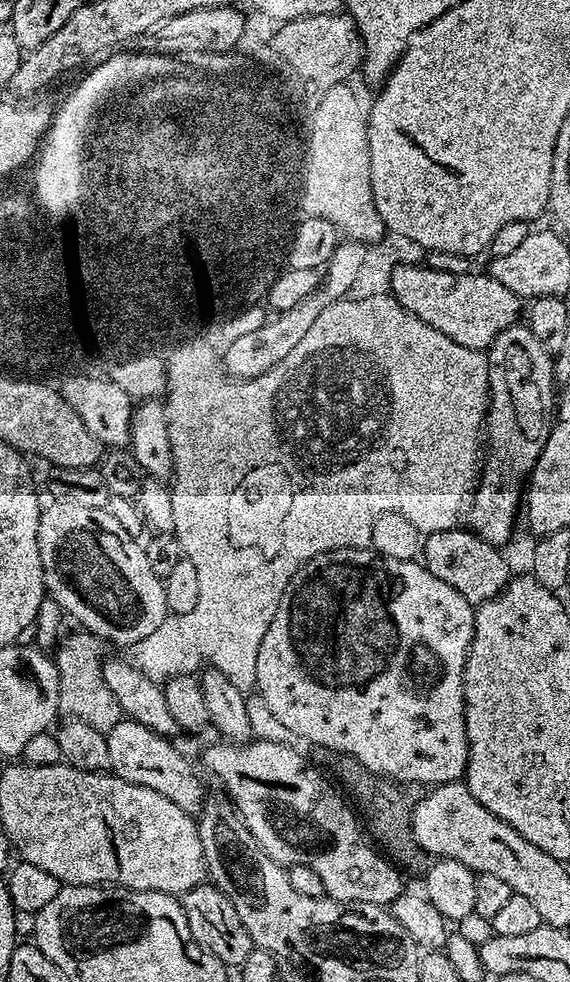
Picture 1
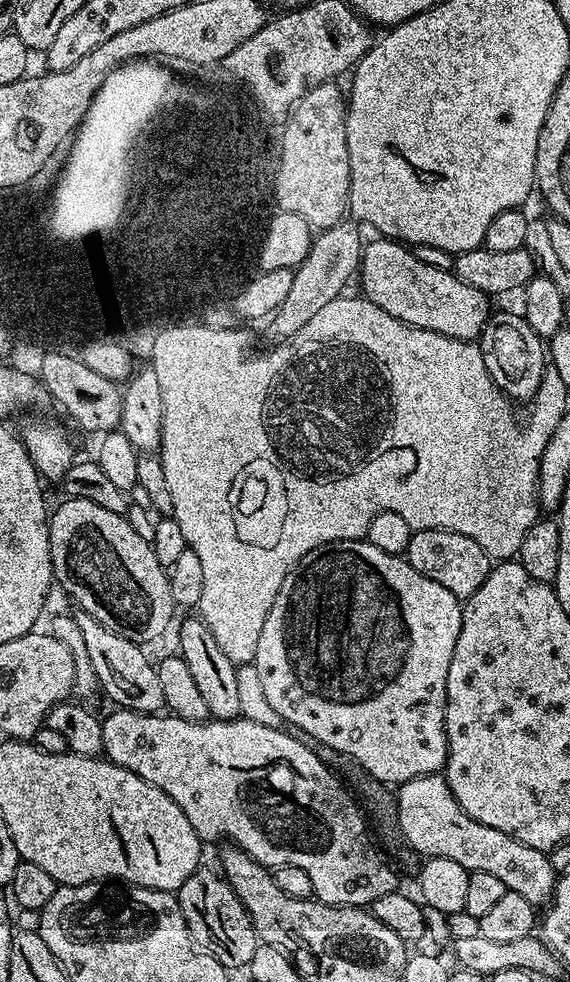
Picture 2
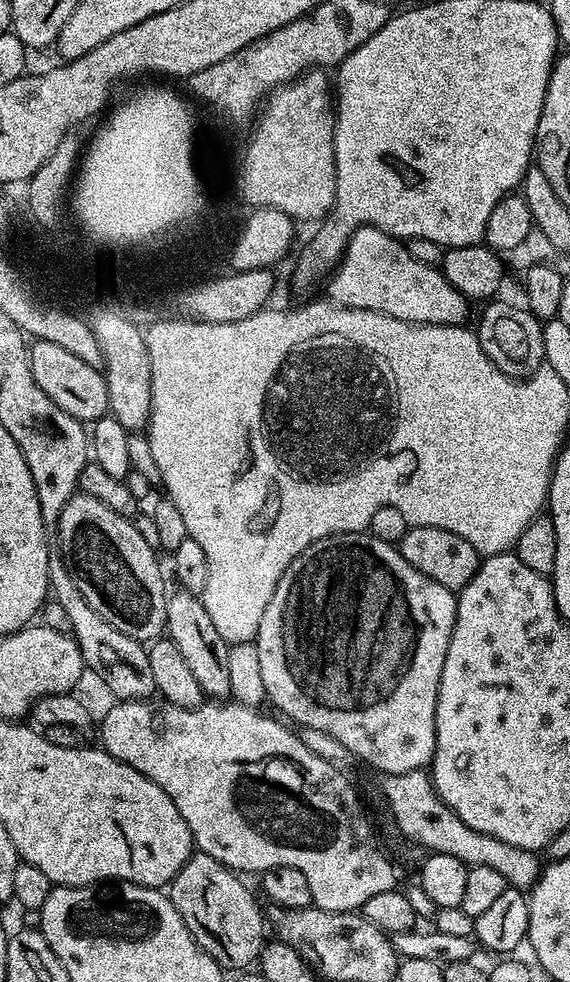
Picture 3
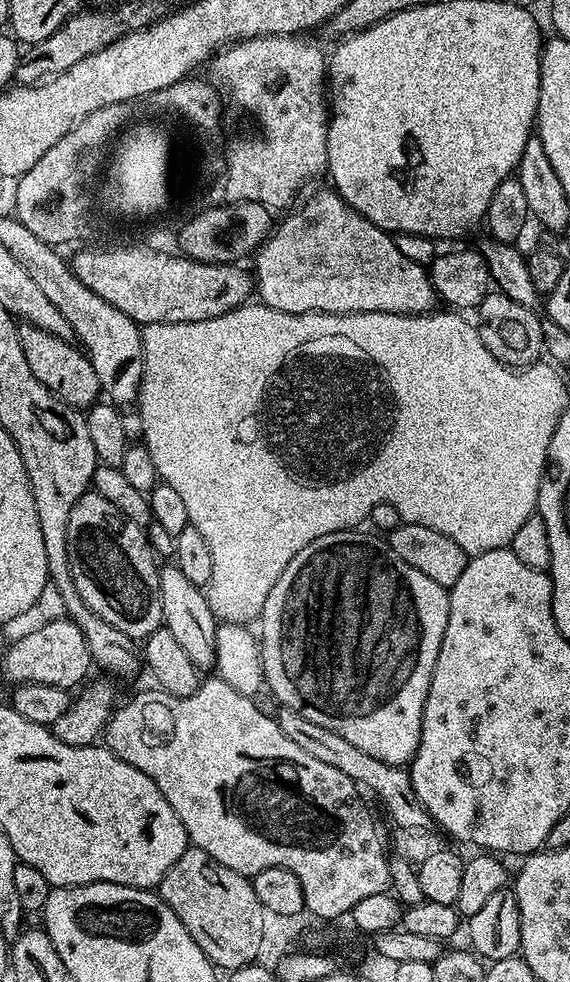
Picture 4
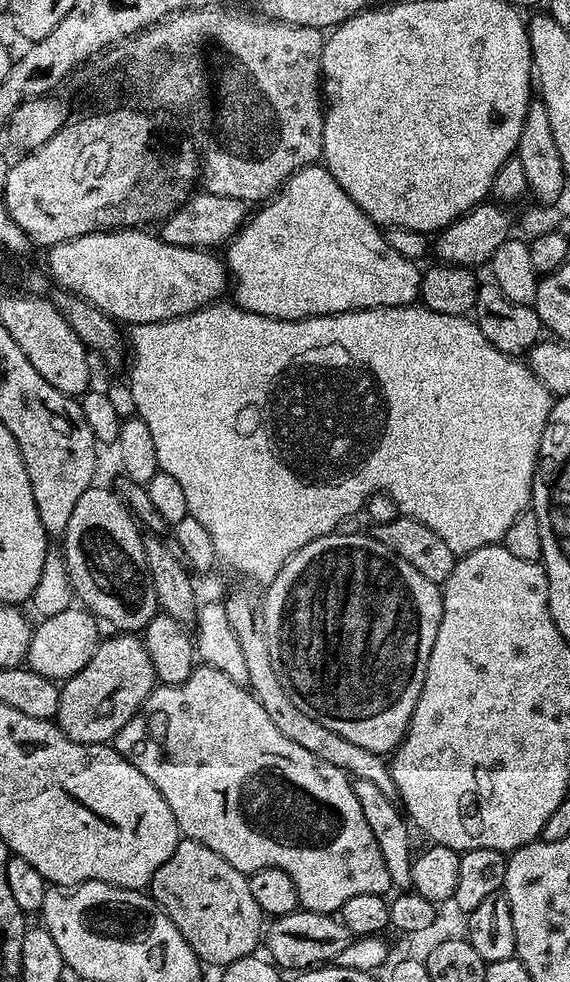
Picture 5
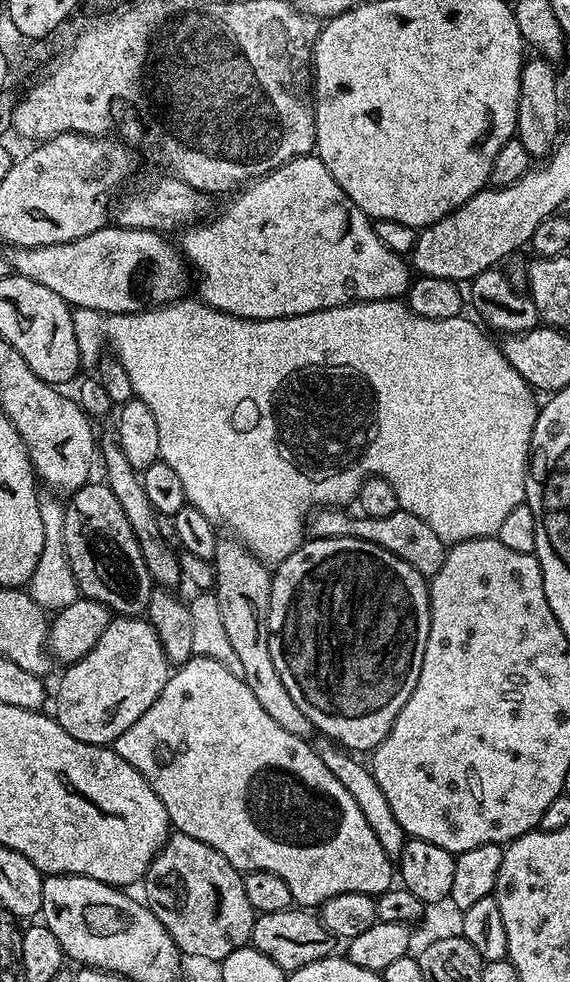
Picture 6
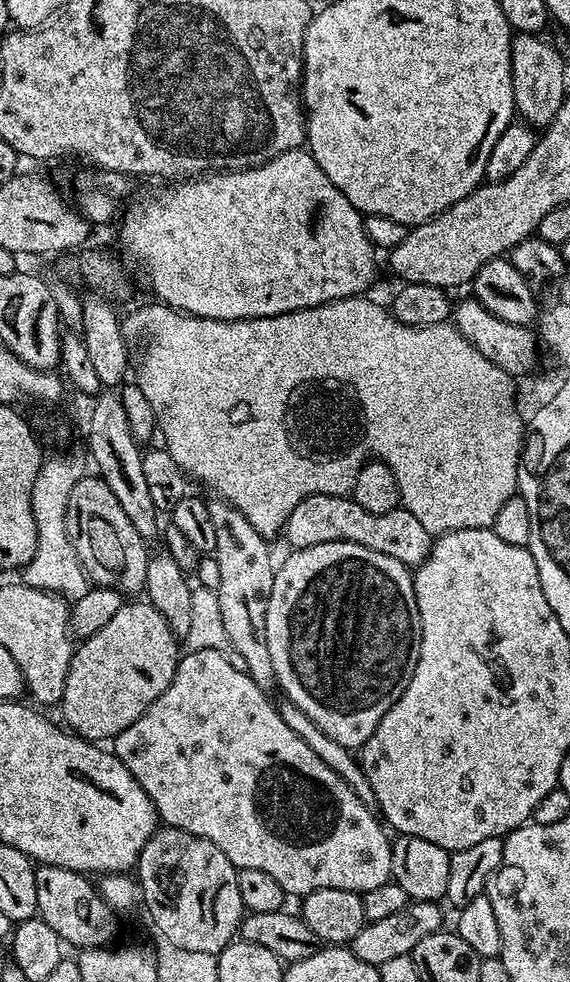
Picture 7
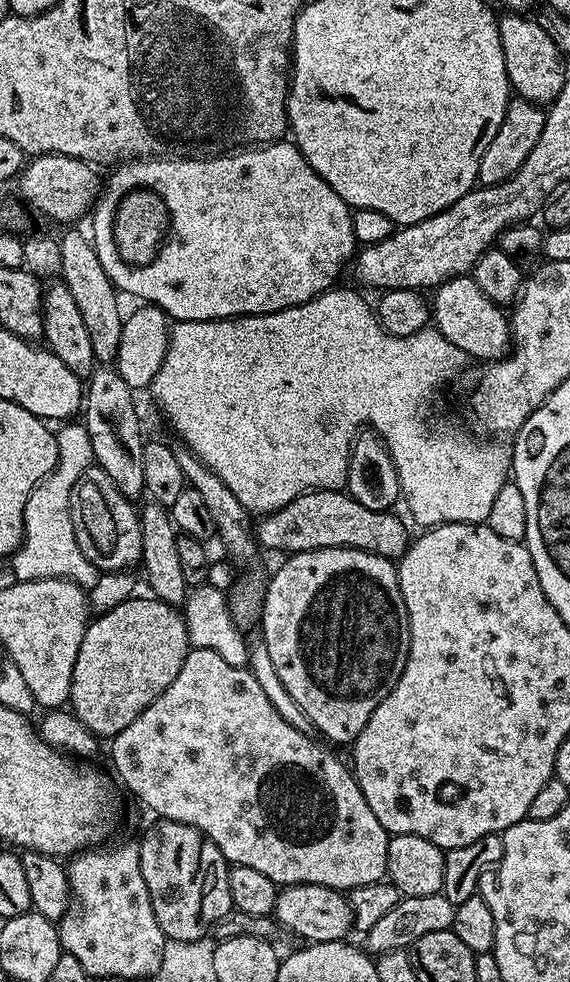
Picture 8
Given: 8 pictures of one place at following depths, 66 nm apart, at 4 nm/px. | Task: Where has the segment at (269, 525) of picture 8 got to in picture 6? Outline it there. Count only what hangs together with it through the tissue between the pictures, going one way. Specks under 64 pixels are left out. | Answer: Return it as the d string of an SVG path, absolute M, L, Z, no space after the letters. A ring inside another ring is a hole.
M321 506L309 515L306 521L306 532L313 540L353 536L362 538L366 542L374 542L374 546L382 546L382 550L390 550L390 554L414 566L414 570L418 570L426 578L442 570L446 551L444 539L434 534L434 530L430 530L430 526L422 522L422 518L414 518L414 514L403 510L390 514L387 518L370 518L363 514L356 514L352 520L351 514L343 507Z

